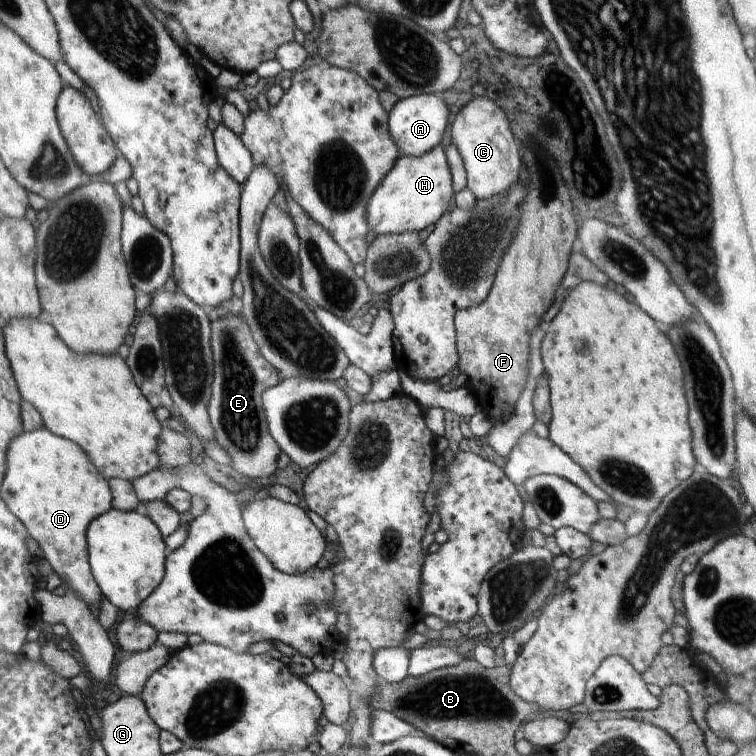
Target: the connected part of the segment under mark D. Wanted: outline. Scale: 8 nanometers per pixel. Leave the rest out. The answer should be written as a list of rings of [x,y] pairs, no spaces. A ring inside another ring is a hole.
[[[44,425],[32,432],[23,432],[12,438],[6,452],[7,474],[3,477],[2,496],[11,509],[12,514],[27,527],[28,534],[34,538],[44,554],[44,559],[52,566],[52,570],[63,580],[64,587],[76,590],[88,606],[99,610],[102,594],[99,584],[89,564],[87,548],[87,530],[90,522],[112,509],[112,496],[107,478],[92,462],[90,456],[78,443],[60,435],[52,434]]]

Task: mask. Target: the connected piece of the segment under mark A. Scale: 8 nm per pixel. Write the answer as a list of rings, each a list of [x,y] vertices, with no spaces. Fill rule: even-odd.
[[[421,94],[396,101],[388,113],[388,134],[404,156],[424,156],[440,143],[448,128],[450,111],[443,98],[436,94]]]

